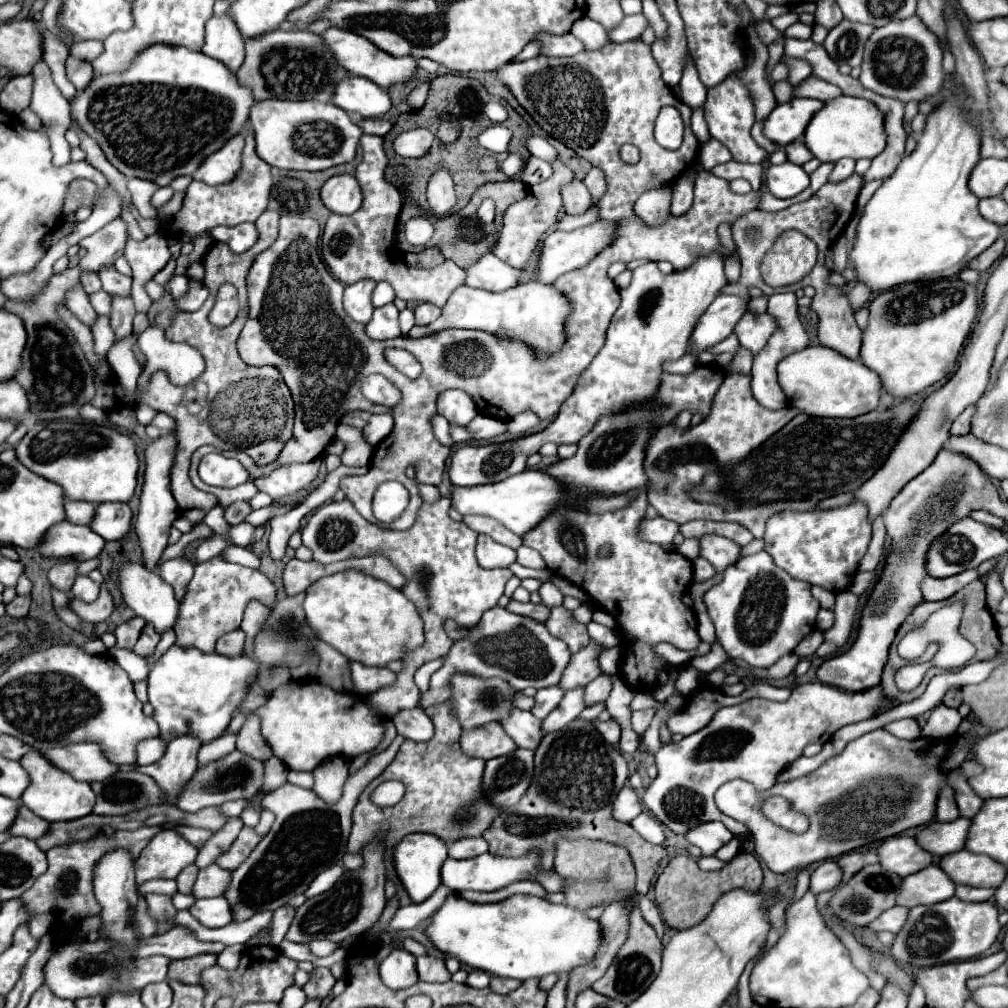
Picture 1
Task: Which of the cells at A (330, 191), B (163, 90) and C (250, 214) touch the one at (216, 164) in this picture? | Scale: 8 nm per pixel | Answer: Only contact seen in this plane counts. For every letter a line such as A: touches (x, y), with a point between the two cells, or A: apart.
A: apart
B: touches (216, 150)
C: touches (234, 176)

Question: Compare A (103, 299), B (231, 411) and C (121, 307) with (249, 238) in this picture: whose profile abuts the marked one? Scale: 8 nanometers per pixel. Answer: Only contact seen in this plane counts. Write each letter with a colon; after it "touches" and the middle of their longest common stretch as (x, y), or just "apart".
A: apart
B: touches (247, 249)
C: apart

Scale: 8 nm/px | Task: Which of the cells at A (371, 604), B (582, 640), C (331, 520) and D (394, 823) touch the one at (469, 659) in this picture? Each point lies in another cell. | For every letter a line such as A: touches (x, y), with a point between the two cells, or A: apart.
A: apart
B: touches (557, 637)
C: touches (481, 617)
D: touches (436, 704)

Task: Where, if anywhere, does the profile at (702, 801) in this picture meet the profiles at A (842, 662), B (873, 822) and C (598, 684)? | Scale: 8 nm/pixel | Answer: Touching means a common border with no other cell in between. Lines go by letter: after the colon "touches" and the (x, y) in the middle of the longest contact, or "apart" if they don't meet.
A: touches (844, 688)
B: touches (727, 814)
C: apart

